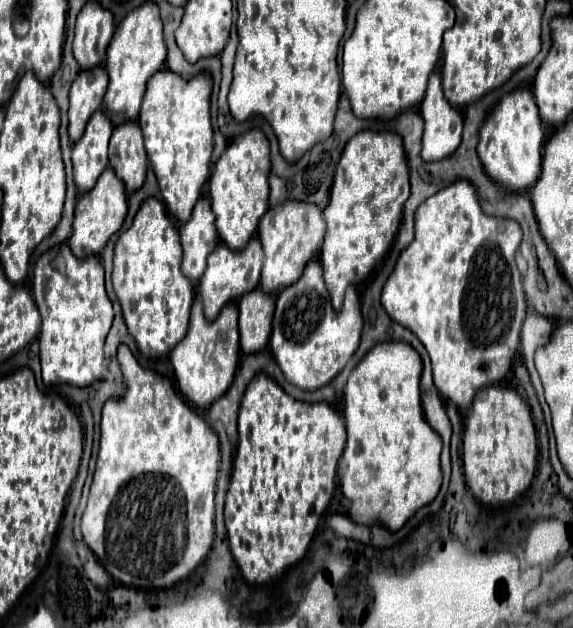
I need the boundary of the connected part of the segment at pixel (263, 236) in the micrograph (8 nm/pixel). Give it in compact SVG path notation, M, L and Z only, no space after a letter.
M286 201L266 211L262 223L258 225L258 235L264 245L264 269L260 279L262 289L266 293L276 293L286 283L298 279L304 263L318 255L324 239L324 231L326 231L326 223L322 217L322 207L316 203Z

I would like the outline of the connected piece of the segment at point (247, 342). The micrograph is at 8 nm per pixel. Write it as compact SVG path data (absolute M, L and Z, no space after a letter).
M256 287L238 299L238 311L242 353L256 353L266 349L270 337L270 319L274 315L274 297Z

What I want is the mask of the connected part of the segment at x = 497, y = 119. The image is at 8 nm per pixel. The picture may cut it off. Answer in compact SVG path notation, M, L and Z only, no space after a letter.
M518 89L505 95L488 115L480 129L478 157L488 173L488 177L508 191L524 191L538 179L542 163L542 141L544 129L530 89Z

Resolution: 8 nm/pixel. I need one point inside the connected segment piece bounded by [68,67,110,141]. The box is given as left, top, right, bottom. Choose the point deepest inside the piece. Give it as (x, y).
(86, 92)

